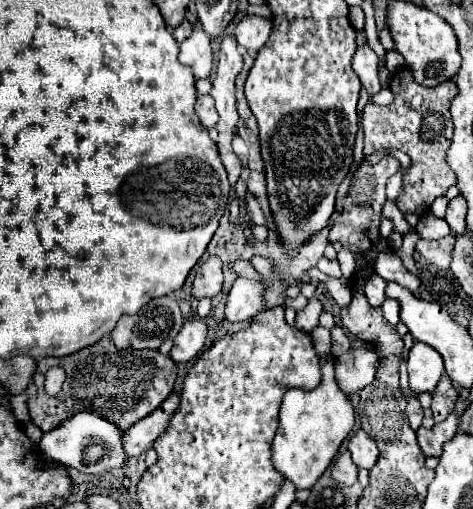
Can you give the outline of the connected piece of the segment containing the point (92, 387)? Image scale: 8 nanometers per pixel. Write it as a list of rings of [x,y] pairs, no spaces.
[[[105,336],[97,344],[67,358],[53,358],[53,366],[61,366],[67,372],[67,380],[59,396],[53,400],[53,396],[45,392],[43,384],[37,384],[37,396],[29,402],[33,424],[43,432],[59,426],[61,420],[71,418],[75,412],[93,412],[125,432],[131,424],[157,410],[173,392],[173,384],[177,380],[177,366],[169,356],[163,356],[159,350],[121,350],[111,342],[111,336]]]

